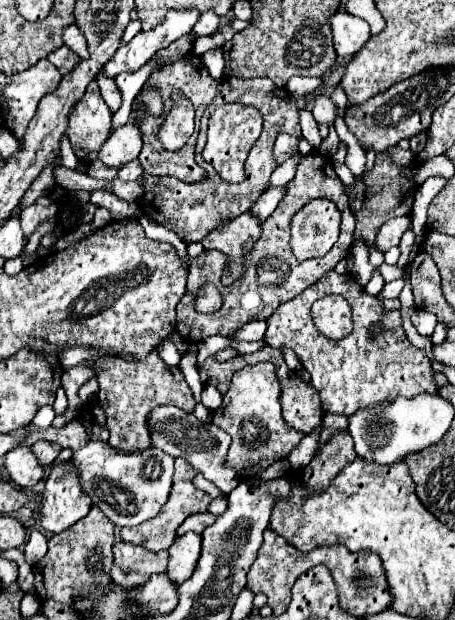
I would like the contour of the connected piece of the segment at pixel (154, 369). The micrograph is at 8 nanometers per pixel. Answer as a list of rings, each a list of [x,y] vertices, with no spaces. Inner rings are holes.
[[[152,350],[144,360],[138,362],[126,362],[122,358],[98,360],[98,364],[94,364],[94,370],[98,372],[96,378],[100,384],[98,400],[102,402],[102,408],[108,418],[106,420],[106,428],[110,430],[108,444],[116,450],[130,452],[152,448],[148,414],[160,404],[174,404],[178,408],[184,408],[184,412],[194,412],[196,400],[192,396],[190,386],[186,384],[184,378],[174,376],[172,368],[158,358],[156,350]]]

